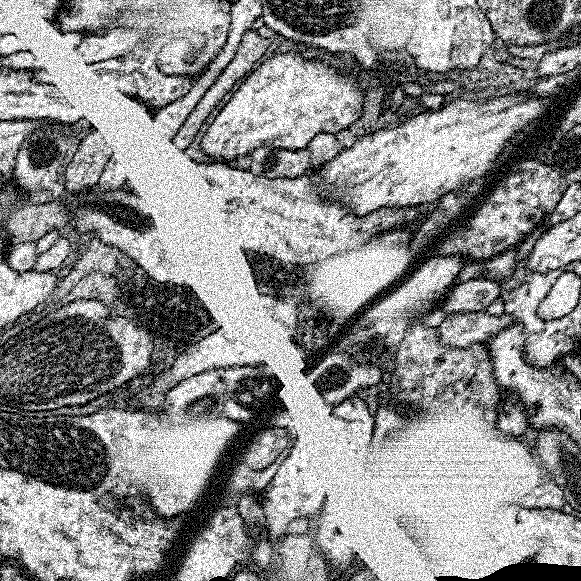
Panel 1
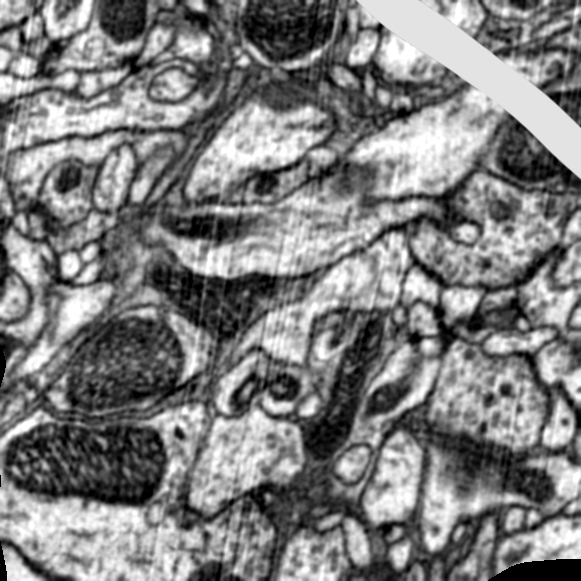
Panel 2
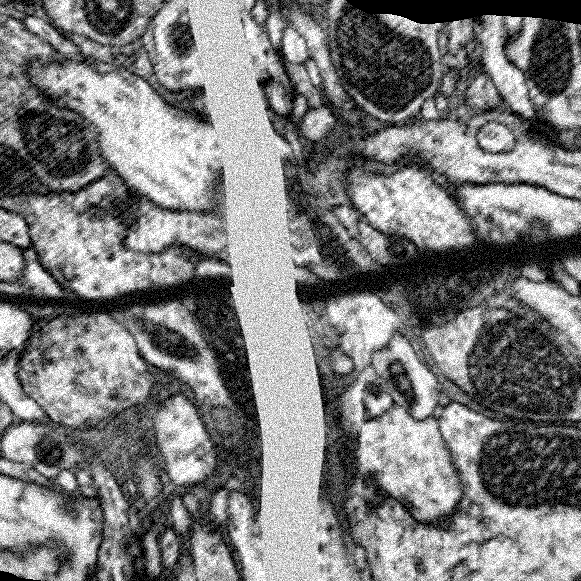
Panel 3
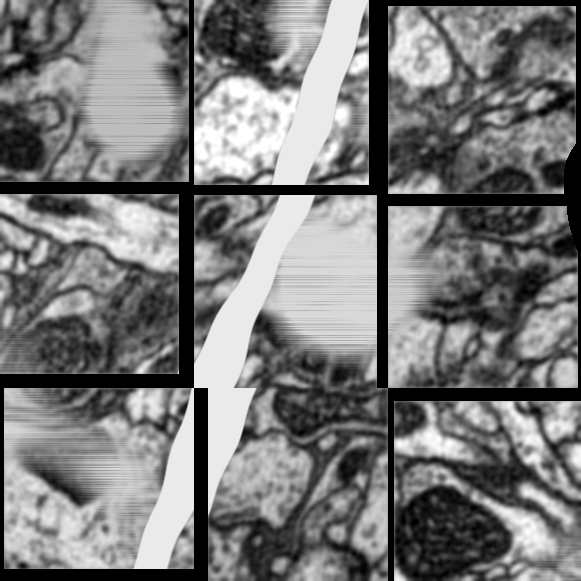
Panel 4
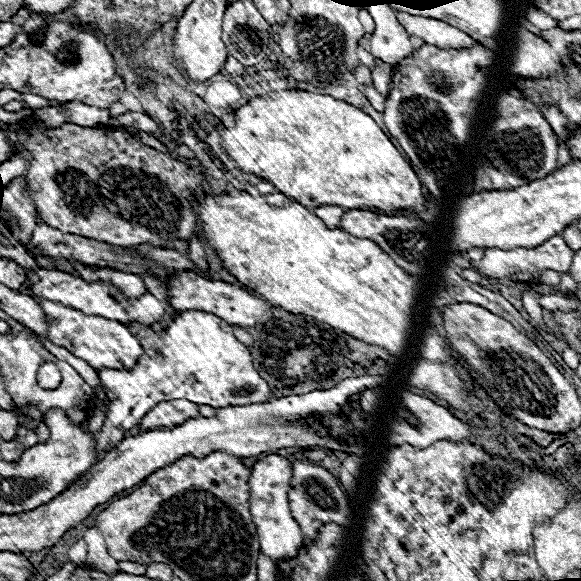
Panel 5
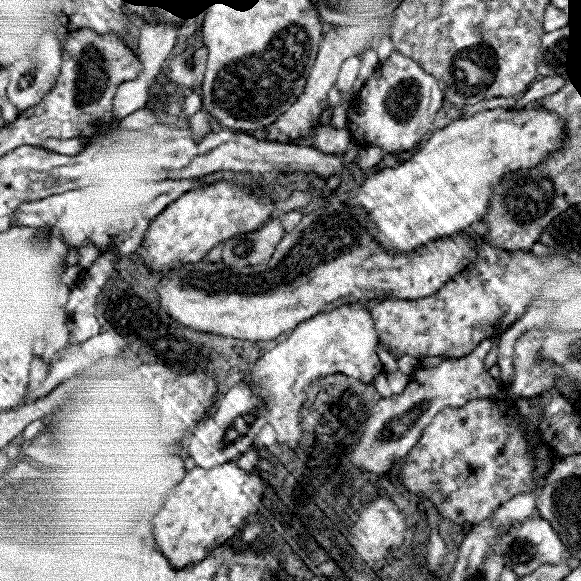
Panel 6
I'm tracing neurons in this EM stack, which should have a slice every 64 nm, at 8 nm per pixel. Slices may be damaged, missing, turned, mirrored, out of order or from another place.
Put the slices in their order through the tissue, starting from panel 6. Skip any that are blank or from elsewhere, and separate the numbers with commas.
6, 3, 2, 1, 4, 5

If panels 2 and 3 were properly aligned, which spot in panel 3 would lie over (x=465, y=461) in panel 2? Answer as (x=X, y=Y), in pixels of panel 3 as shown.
(x=117, y=424)

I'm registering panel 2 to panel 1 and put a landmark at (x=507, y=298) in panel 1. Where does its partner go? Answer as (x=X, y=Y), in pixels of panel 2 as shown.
(x=533, y=316)

